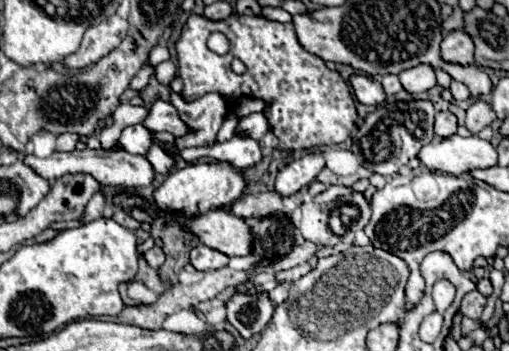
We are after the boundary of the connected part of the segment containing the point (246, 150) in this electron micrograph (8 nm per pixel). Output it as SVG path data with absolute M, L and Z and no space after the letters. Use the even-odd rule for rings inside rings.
M233 136L227 142L217 142L212 147L185 148L179 154L187 163L192 163L201 157L209 157L215 162L227 162L237 170L247 170L257 162L261 162L259 142L239 136Z

